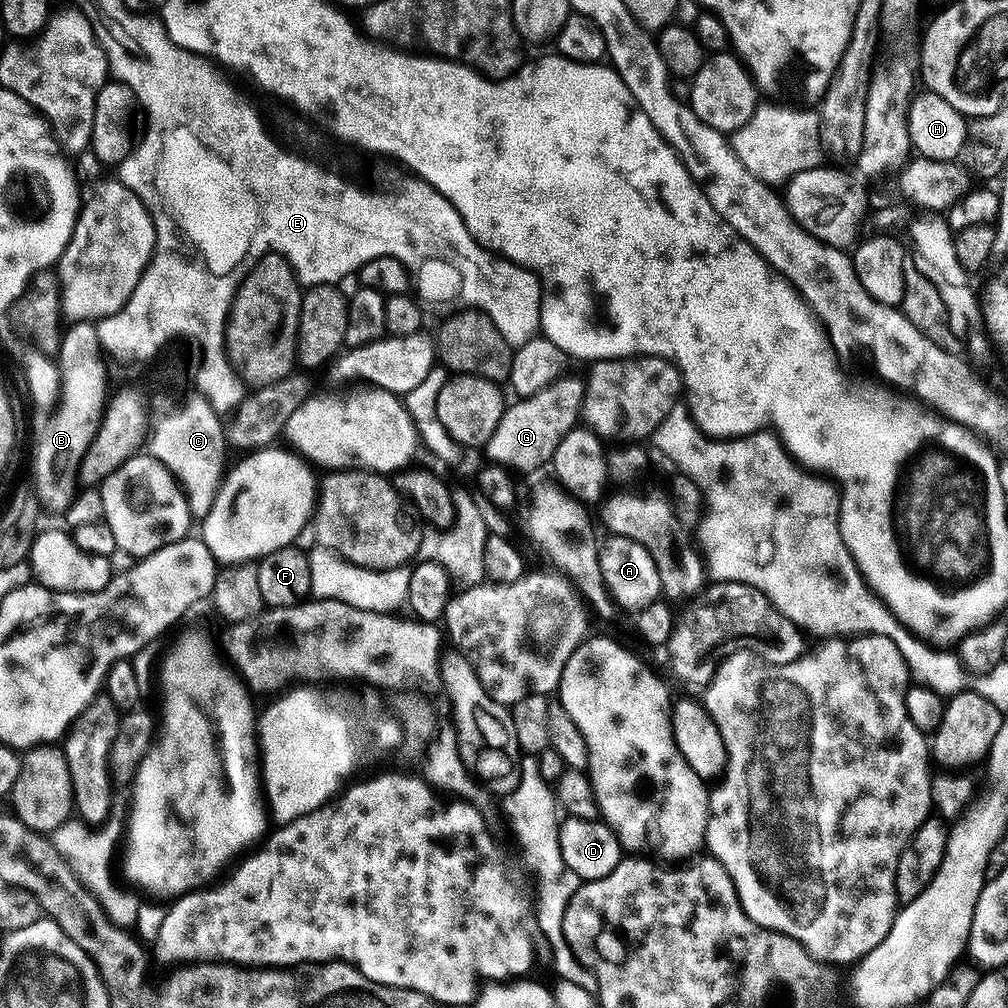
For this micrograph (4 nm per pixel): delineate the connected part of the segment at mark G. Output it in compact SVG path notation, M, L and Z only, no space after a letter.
M571 374L565 375L559 380L555 380L550 386L546 386L542 390L538 390L538 394L533 396L525 396L517 399L517 404L509 403L504 409L502 418L498 422L498 430L494 430L494 434L490 438L490 442L486 445L486 453L493 465L502 469L507 469L509 473L516 472L532 472L535 468L540 468L551 461L554 450L558 450L558 442L562 442L562 438L571 430L577 427L578 421L581 419L584 411L584 386L585 381L580 380Z

